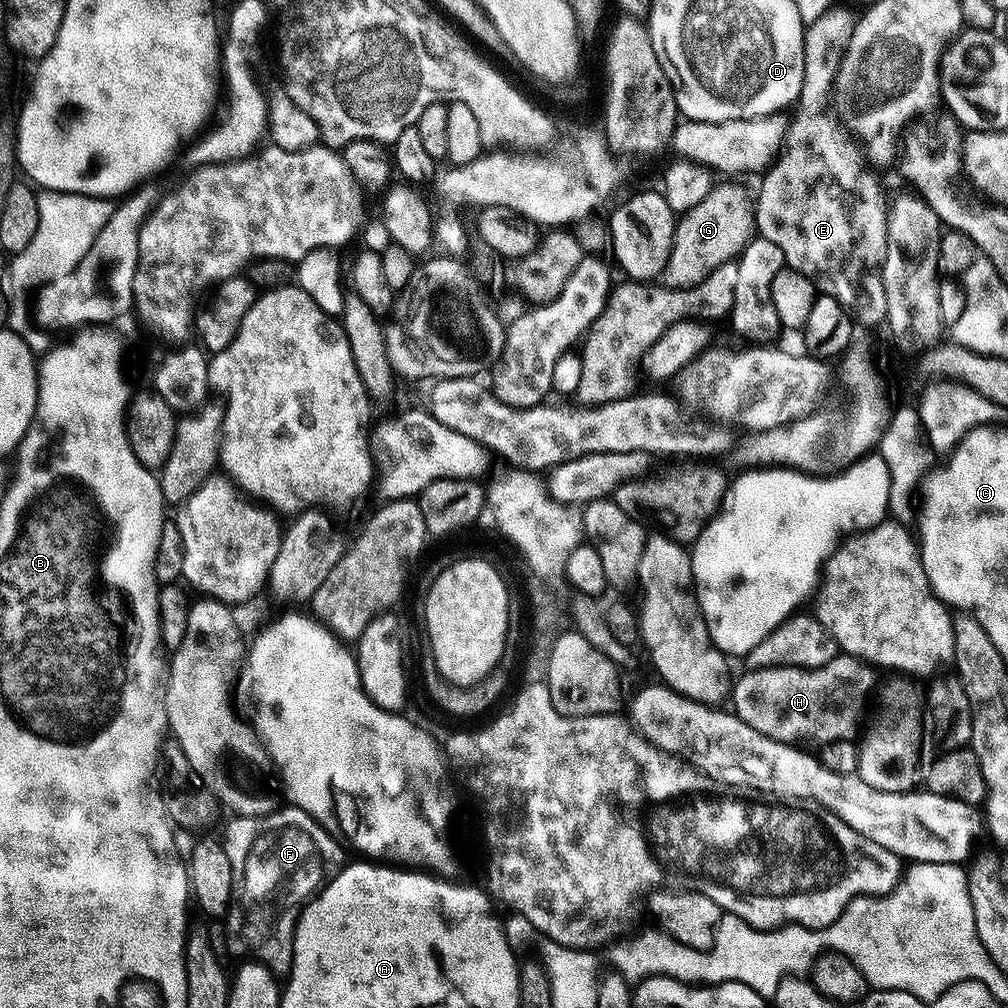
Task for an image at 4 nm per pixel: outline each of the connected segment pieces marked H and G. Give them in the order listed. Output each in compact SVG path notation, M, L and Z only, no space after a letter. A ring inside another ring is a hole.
M837 654L820 668L754 668L745 671L745 676L735 681L730 693L730 704L733 704L731 707L734 714L742 718L746 726L783 744L819 746L835 740L852 740L856 727L857 732L861 727L860 707L863 706L864 695L872 684L872 676L867 670L869 671L861 661L847 654Z
M740 184L713 186L709 193L689 212L676 221L676 233L668 264L661 273L665 288L692 288L701 284L711 272L723 264L731 264L754 239L756 232L756 206L753 197Z

